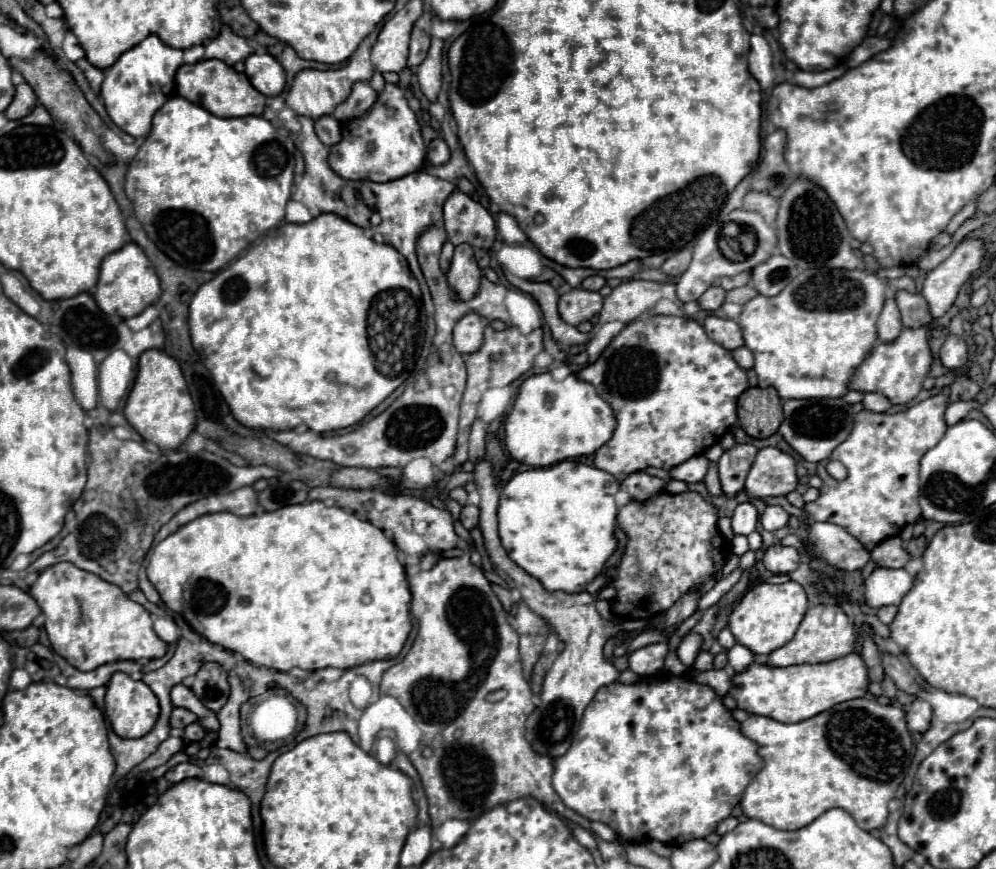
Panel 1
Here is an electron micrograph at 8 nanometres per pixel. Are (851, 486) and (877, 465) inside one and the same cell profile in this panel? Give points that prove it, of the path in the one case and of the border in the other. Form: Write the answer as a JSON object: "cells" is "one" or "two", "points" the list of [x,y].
{"cells":"one","points":[[863,474]]}

